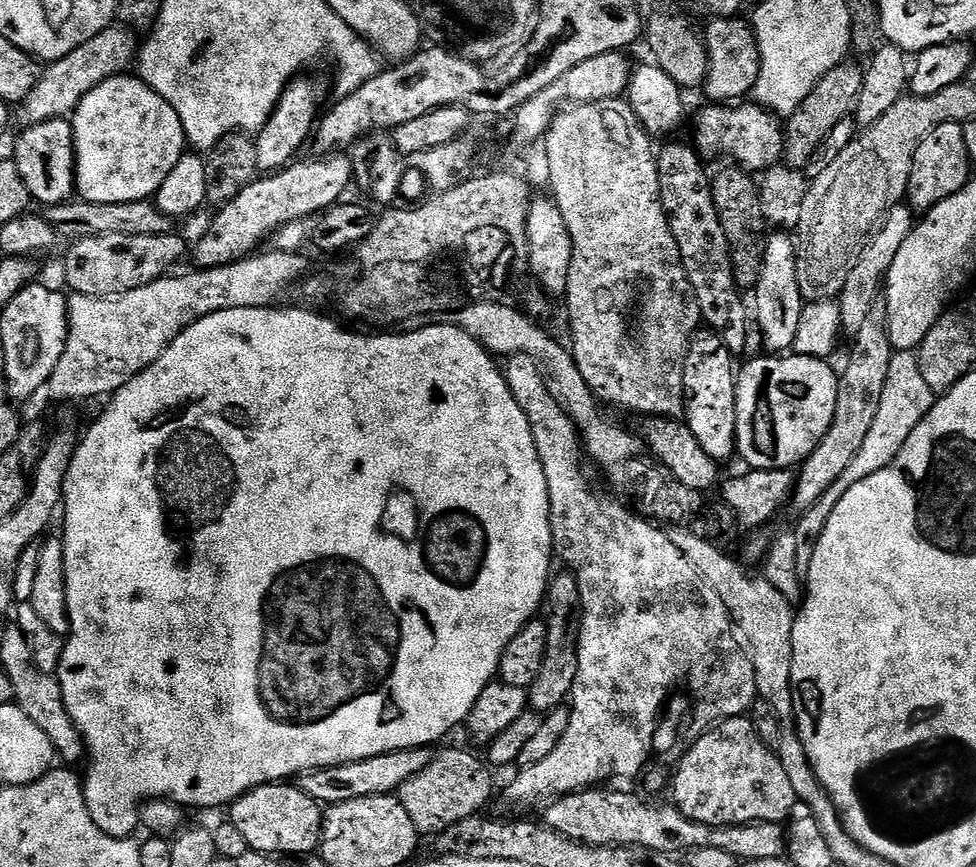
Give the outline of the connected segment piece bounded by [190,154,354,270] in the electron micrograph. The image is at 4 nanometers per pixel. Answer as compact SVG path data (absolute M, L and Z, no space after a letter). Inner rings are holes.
M320 154L315 157L317 160L297 159L286 168L278 172L261 175L259 178L246 185L241 192L228 204L219 209L220 212L212 220L212 225L204 232L204 237L196 244L196 249L191 249L190 260L197 269L217 268L223 264L233 264L235 260L243 260L251 255L258 244L264 239L273 237L282 226L286 226L295 220L308 220L312 215L323 214L333 204L341 203L344 191L353 187L354 177L352 174L352 158L348 154Z

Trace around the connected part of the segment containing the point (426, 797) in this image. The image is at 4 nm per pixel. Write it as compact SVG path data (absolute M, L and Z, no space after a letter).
M448 748L445 752L437 751L426 770L422 770L422 774L414 774L410 782L400 787L398 795L416 831L435 834L454 826L454 822L462 822L485 811L483 808L492 796L492 776L474 753Z

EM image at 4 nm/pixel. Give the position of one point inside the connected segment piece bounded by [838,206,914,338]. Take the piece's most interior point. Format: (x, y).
(867, 277)

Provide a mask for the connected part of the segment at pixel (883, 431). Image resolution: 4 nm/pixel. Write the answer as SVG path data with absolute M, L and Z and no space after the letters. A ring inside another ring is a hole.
M893 351L890 358L890 370L886 373L886 386L882 389L882 400L878 402L878 414L874 414L874 422L870 425L862 447L858 449L856 457L850 461L850 466L846 466L846 470L841 476L831 484L830 490L826 490L826 494L822 494L822 498L818 502L814 502L814 506L807 508L799 517L800 521L794 525L797 536L796 570L799 575L807 575L810 570L810 562L814 558L818 538L821 536L830 514L834 514L834 506L838 506L838 502L846 494L846 490L850 490L850 486L858 486L858 482L862 482L862 478L870 478L870 474L878 474L878 470L890 466L890 462L894 462L898 450L902 450L906 438L910 438L910 434L914 434L914 426L918 426L918 422L922 422L922 418L926 418L933 403L934 394L930 390L930 386L926 386L926 381L922 379L922 370L918 370L918 358L915 351Z

